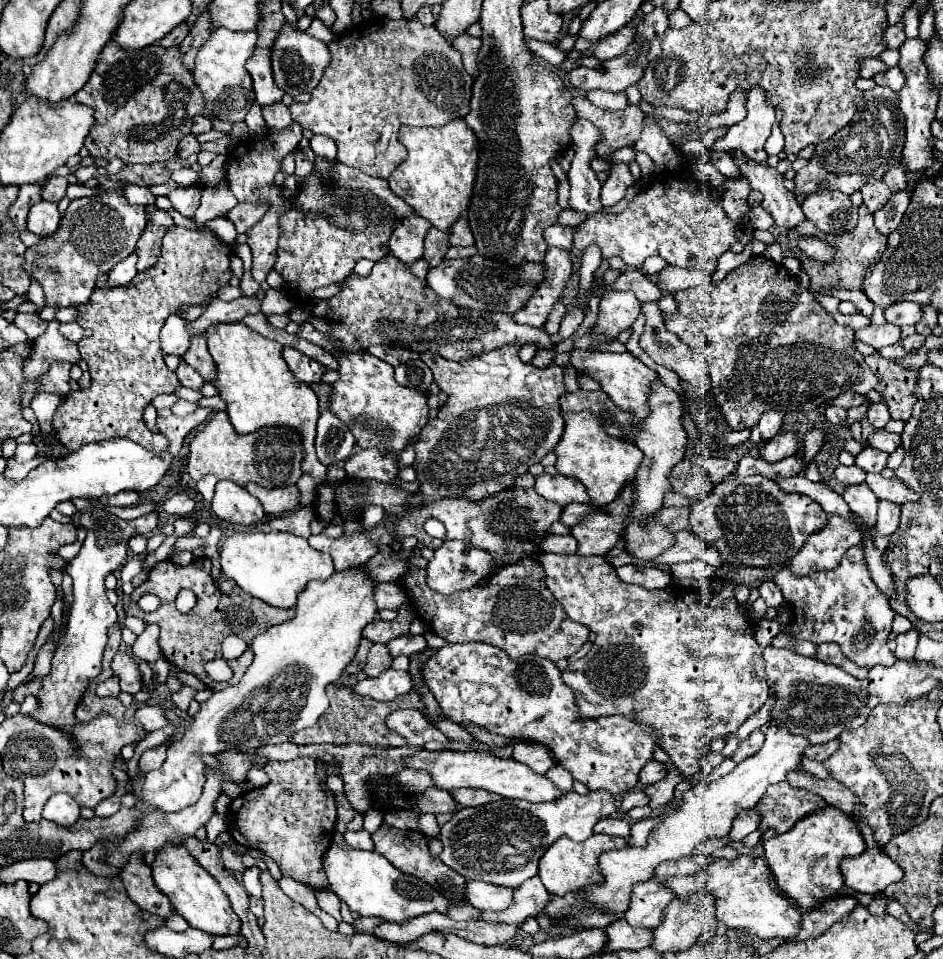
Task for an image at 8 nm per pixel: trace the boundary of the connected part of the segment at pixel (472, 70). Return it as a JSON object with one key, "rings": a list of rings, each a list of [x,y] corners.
{"rings":[[[463,32],[457,36],[457,40],[451,42],[461,54],[463,54],[463,64],[465,64],[465,70],[471,74],[471,76],[477,76],[477,52],[481,48],[481,38],[475,38],[475,36],[469,36],[469,32]]]}

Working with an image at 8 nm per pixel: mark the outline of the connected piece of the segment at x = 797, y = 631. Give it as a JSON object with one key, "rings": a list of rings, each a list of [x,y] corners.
{"rings":[[[861,546],[849,548],[839,566],[825,572],[813,572],[797,578],[783,566],[773,582],[783,592],[783,598],[791,602],[793,608],[793,634],[801,640],[831,640],[841,646],[847,658],[851,658],[857,666],[871,669],[878,664],[892,666],[896,662],[894,653],[885,646],[887,636],[891,632],[891,620],[895,612],[889,606],[889,600],[873,586],[873,578],[869,578],[869,570],[865,570],[865,556],[861,554]]]}

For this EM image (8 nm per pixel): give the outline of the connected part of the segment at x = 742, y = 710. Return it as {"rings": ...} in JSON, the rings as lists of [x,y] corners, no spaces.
{"rings":[[[541,554],[539,562],[545,570],[545,582],[547,588],[553,592],[553,596],[563,604],[567,616],[583,626],[587,626],[589,630],[593,630],[597,634],[593,648],[589,650],[587,656],[583,656],[581,660],[571,662],[565,670],[563,670],[563,682],[569,684],[569,688],[575,694],[577,706],[579,706],[579,716],[583,720],[589,718],[601,718],[601,716],[627,716],[633,718],[635,722],[641,722],[649,728],[653,728],[659,734],[659,746],[669,754],[671,762],[685,774],[685,776],[695,776],[701,770],[701,756],[705,756],[705,752],[709,750],[709,744],[715,738],[725,738],[727,734],[731,734],[733,730],[737,730],[751,714],[755,714],[767,700],[769,696],[769,684],[765,682],[765,660],[761,656],[763,648],[755,642],[753,634],[755,628],[751,622],[745,620],[745,616],[739,612],[739,602],[733,598],[733,582],[723,578],[725,584],[719,592],[711,592],[707,586],[703,588],[675,588],[647,590],[641,586],[633,586],[633,584],[625,584],[617,578],[615,568],[609,566],[609,562],[603,556],[593,556],[593,558],[581,558],[581,556],[561,556],[561,554]]]}

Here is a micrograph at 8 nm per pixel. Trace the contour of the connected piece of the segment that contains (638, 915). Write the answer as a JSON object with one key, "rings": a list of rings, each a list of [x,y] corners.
{"rings":[[[655,880],[639,882],[633,886],[631,904],[625,912],[625,920],[633,924],[633,928],[657,928],[663,922],[665,910],[673,900],[673,892]]]}

